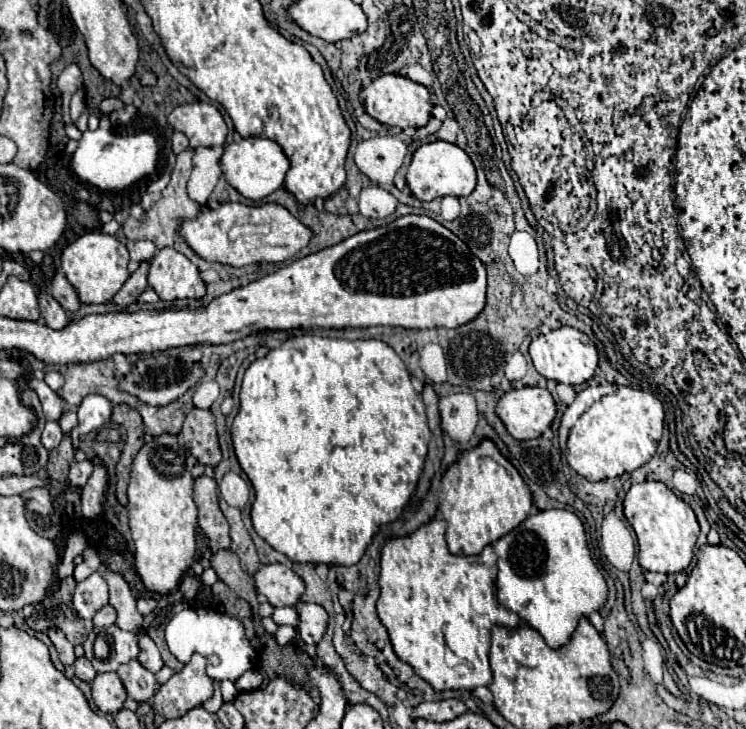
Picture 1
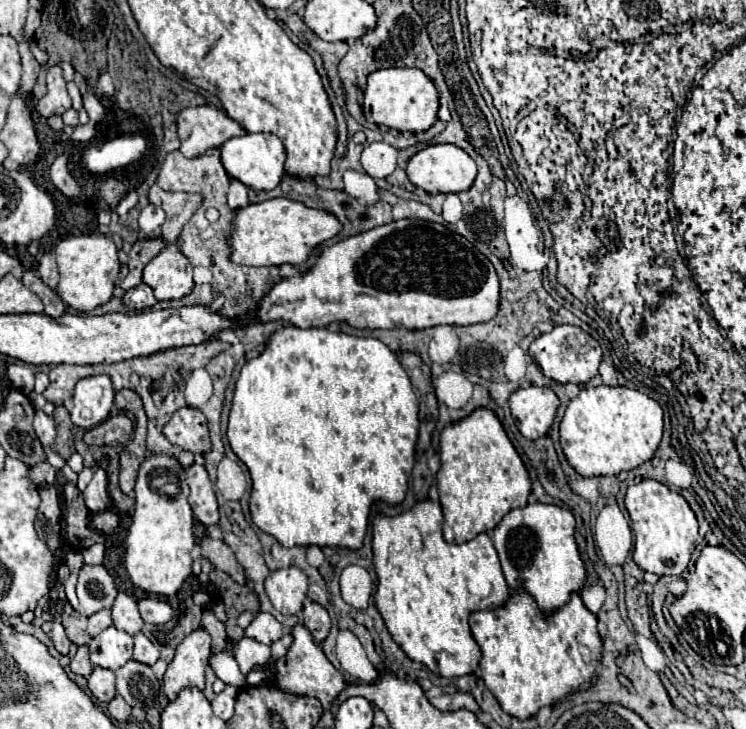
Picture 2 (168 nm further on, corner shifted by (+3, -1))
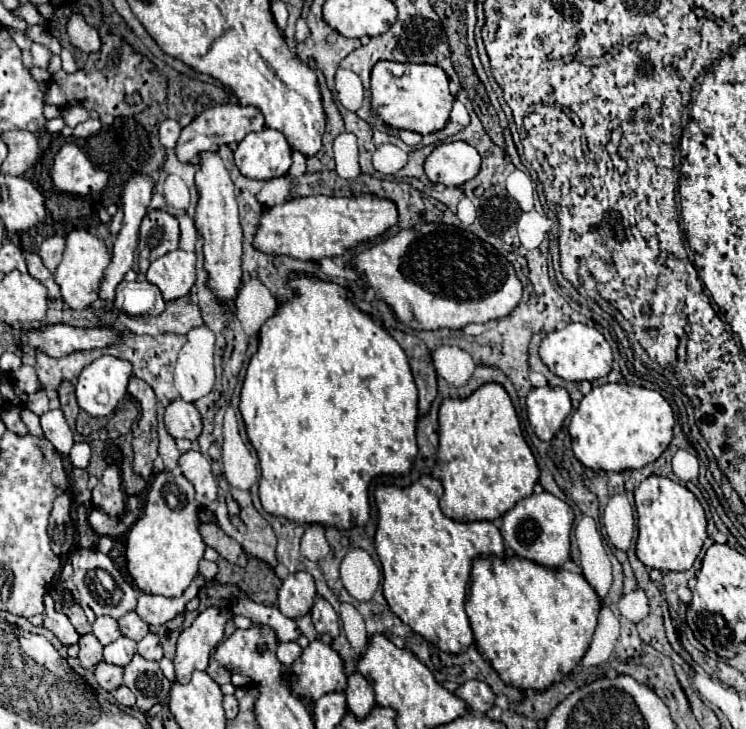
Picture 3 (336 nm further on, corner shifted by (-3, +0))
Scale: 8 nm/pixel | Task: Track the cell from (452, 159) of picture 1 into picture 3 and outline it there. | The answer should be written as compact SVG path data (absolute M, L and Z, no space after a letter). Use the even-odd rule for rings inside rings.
M465 141L437 145L425 159L425 175L431 183L445 187L461 187L481 169L481 157L475 147Z

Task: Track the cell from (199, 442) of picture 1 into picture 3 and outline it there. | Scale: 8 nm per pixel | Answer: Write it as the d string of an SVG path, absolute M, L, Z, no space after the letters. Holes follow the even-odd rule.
M183 399L171 401L165 409L165 427L175 439L189 439L197 443L203 423L201 423L201 413L193 403L187 403Z

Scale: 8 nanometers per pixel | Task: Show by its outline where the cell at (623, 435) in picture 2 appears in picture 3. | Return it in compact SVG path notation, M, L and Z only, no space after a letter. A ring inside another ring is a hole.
M623 383L595 385L571 417L569 435L575 457L595 471L641 469L661 457L673 439L673 411L669 403L651 389Z

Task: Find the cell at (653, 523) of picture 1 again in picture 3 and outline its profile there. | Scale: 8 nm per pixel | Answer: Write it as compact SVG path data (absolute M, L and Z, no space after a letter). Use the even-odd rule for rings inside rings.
M651 475L635 489L637 507L637 557L649 569L687 571L697 559L707 539L707 519L697 497L683 485L667 477Z

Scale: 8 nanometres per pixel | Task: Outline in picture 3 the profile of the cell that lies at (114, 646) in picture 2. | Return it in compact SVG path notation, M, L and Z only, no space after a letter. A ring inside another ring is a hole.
M121 635L117 641L105 645L105 649L103 649L103 659L105 659L107 663L111 663L111 665L121 665L121 667L125 667L125 665L129 665L129 661L131 661L131 657L133 657L135 653L137 653L137 643Z

